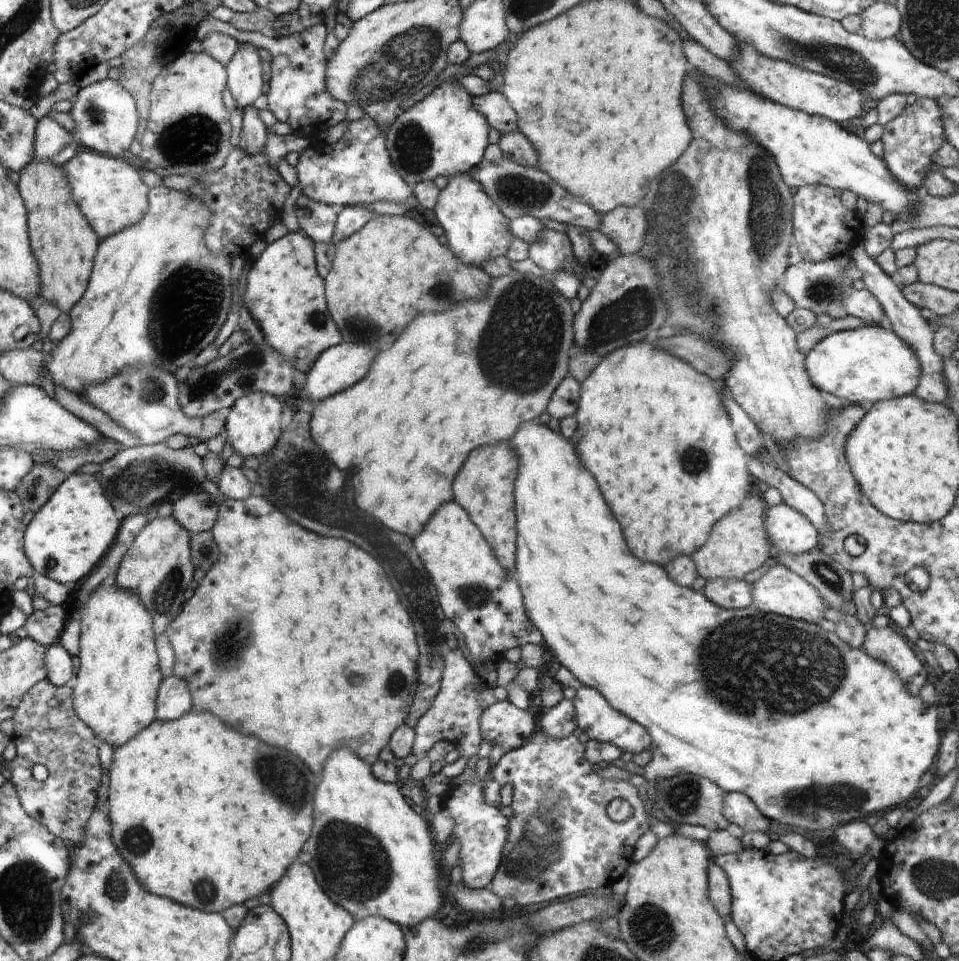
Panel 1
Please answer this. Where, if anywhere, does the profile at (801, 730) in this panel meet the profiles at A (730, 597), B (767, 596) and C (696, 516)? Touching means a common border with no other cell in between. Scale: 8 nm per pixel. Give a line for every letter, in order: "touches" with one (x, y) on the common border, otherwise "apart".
A: touches (720, 606)
B: touches (783, 615)
C: touches (610, 509)

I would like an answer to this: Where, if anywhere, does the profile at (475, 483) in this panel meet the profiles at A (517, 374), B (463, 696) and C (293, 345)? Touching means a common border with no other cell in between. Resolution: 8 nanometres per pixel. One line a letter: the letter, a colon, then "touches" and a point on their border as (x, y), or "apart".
A: touches (466, 459)
B: apart
C: apart

